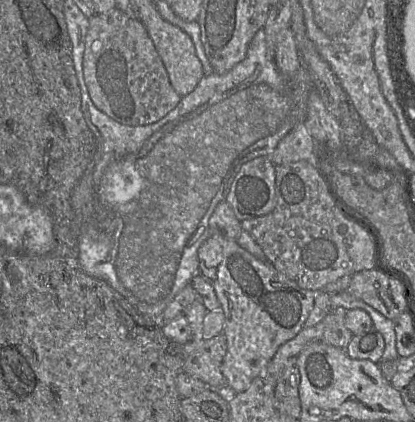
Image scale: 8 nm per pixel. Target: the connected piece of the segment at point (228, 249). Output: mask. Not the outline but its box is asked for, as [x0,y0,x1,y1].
[198,235,352,394]

